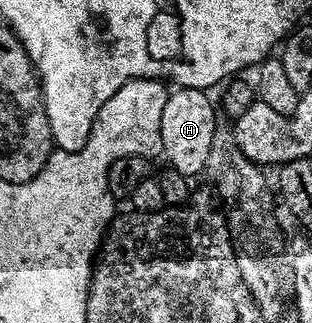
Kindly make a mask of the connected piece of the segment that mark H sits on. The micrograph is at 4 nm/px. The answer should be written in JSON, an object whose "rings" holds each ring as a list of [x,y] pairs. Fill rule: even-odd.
{"rings":[[[199,87],[175,88],[169,92],[165,108],[162,109],[161,154],[168,159],[167,166],[171,170],[182,173],[189,179],[195,178],[196,174],[201,174],[207,168],[210,149],[218,130],[218,113],[207,95],[209,94]]]}

